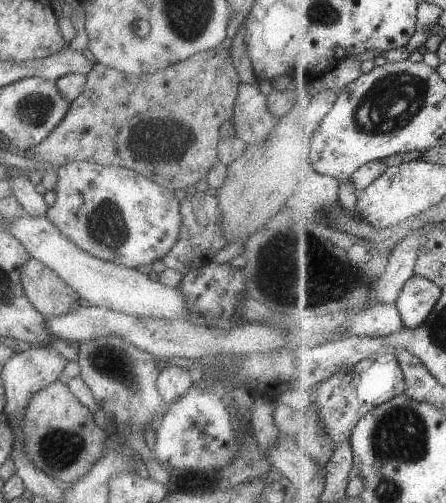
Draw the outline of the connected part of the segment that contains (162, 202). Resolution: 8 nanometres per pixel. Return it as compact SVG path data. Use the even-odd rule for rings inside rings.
M82 160L61 165L56 169L58 181L54 188L57 195L54 205L49 206L47 218L81 250L95 258L122 264L129 268L149 268L154 261L162 259L180 237L183 215L180 201L174 190L146 179L130 168L105 166Z

